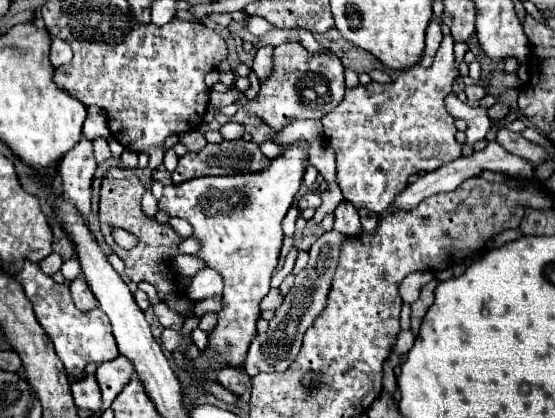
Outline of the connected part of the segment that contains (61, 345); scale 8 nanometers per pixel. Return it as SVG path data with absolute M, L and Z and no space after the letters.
M26 260L24 268L16 274L16 280L22 284L22 288L26 292L26 298L32 302L36 320L40 322L40 326L44 328L48 338L52 340L52 344L56 348L56 354L62 360L62 364L64 364L68 374L80 376L86 364L90 364L90 362L94 362L94 364L110 362L110 360L114 360L120 354L118 346L116 346L116 340L112 336L110 320L100 308L94 308L94 310L88 310L88 312L80 312L74 306L72 298L70 298L68 286L54 282L34 262Z

